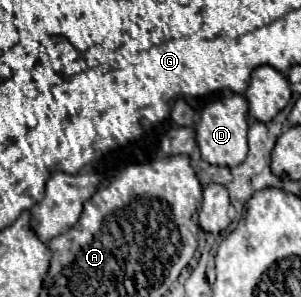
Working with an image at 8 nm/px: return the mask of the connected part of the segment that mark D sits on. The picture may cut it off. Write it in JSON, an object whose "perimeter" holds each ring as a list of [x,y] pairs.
{"perimeter":[[[224,93],[220,99],[210,101],[200,111],[200,121],[196,123],[196,143],[200,147],[200,157],[210,165],[236,167],[246,159],[248,153],[248,101],[236,93]]]}

